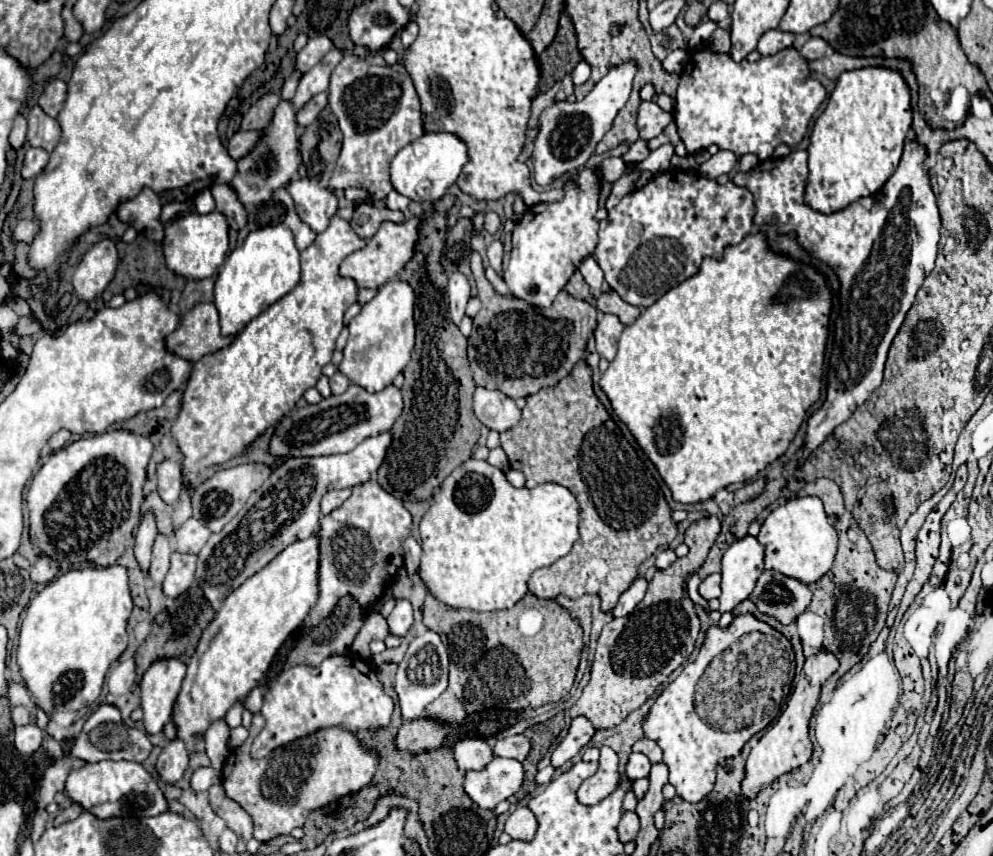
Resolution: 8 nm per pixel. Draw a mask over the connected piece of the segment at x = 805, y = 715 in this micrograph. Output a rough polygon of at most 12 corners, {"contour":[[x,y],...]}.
{"contour":[[809,657],[777,723],[747,759],[743,795],[755,797],[811,757],[809,719],[839,667]]}

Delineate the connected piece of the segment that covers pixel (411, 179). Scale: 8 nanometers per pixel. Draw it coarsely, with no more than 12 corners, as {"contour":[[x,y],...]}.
{"contour":[[427,133],[391,161],[391,185],[441,199],[467,163],[451,133]]}

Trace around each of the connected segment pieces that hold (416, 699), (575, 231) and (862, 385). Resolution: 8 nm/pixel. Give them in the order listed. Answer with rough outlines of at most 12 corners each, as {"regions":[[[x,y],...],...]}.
{"regions":[[[429,629],[397,669],[403,719],[447,689],[449,653]],[[601,173],[515,223],[503,279],[551,307],[599,243]],[[903,147],[871,197],[805,203],[807,151],[733,183],[841,279],[827,397],[805,453],[881,385],[941,217]]]}

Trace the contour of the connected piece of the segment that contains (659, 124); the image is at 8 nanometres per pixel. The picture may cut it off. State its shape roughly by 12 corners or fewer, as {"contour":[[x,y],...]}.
{"contour":[[641,101],[639,135],[657,137],[673,119],[653,101]]}

